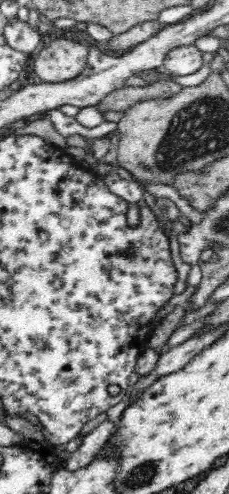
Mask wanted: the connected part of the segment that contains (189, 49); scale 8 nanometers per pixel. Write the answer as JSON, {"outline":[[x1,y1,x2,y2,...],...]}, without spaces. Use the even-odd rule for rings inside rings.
{"outline":[[195,44,172,48,163,59,161,70,171,76,196,73,202,67,202,53]]}

